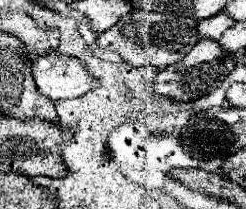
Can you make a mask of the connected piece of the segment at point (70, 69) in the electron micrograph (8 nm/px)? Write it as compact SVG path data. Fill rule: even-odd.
M46 53L34 59L34 83L52 101L80 97L92 87L90 75L80 59L58 53Z

